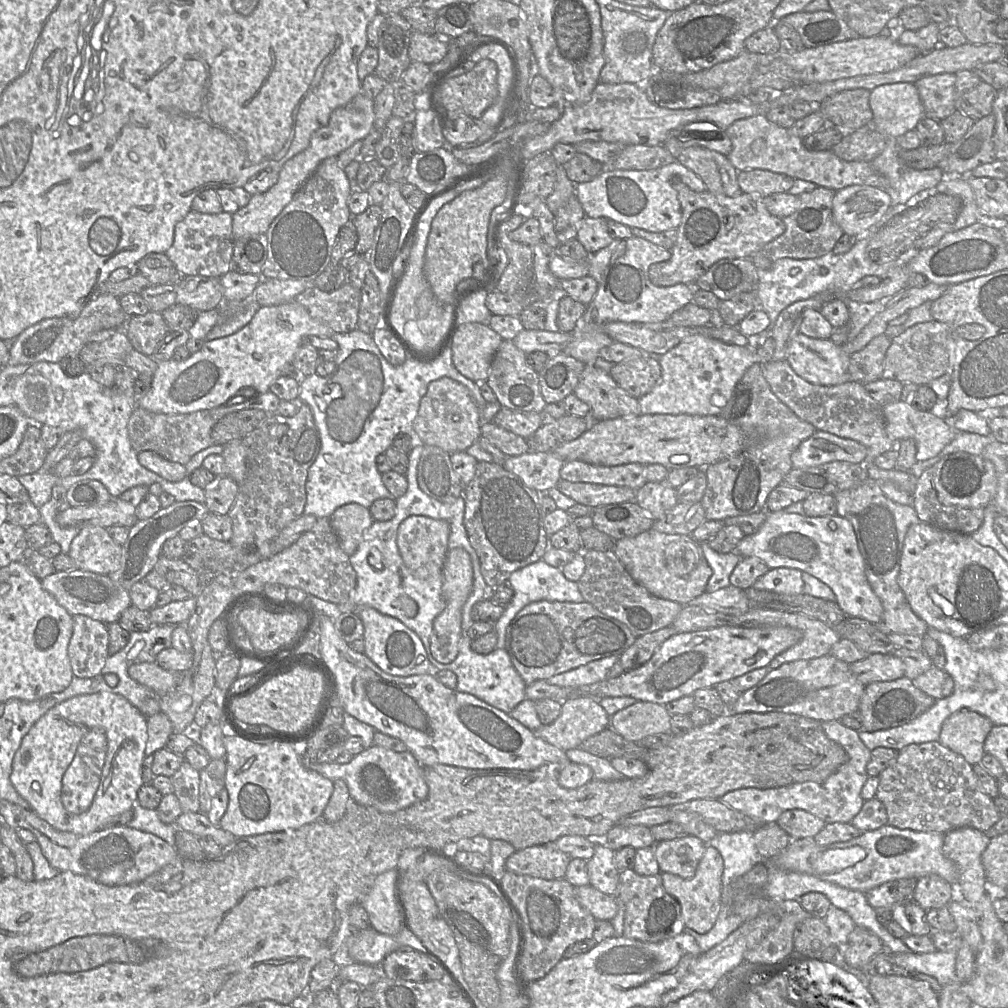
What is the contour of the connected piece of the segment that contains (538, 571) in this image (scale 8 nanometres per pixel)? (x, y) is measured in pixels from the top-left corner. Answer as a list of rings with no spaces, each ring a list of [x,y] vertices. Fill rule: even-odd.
[[[543,560],[536,561],[511,573],[507,585],[513,589],[513,597],[493,627],[493,630],[498,636],[497,648],[499,649],[504,649],[505,634],[508,625],[526,605],[542,600],[572,603],[580,603],[584,601],[577,583],[565,578],[560,569],[550,566]]]

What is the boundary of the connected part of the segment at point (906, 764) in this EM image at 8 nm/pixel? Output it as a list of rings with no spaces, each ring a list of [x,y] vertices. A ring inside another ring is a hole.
[[[938,741],[910,744],[879,775],[875,797],[887,811],[888,825],[899,829],[946,834],[961,828],[988,831],[1001,818],[982,789],[972,766]]]

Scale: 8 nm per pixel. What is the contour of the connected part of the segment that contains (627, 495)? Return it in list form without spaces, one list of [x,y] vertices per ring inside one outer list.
[[[561,479],[556,487],[576,503],[591,507],[635,501],[635,490],[626,486],[570,482]]]

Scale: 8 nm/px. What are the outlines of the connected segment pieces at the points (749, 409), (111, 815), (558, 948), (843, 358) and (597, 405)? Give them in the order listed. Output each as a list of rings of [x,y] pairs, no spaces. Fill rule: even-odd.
[[[752,364],[736,384],[733,393],[719,414],[731,424],[737,426],[744,435],[744,448],[733,458],[722,460],[704,468],[707,486],[701,504],[708,520],[721,520],[727,517],[749,515],[766,509],[766,501],[771,491],[783,483],[785,476],[793,468],[791,455],[794,450],[808,439],[816,428],[799,418],[788,406],[772,392],[763,376],[763,364]]]
[[[97,692],[75,696],[47,711],[23,737],[21,745],[13,758],[10,781],[16,791],[30,804],[30,809],[55,829],[72,832],[77,835],[87,835],[110,826],[112,820],[133,809],[135,805],[139,805],[137,796],[139,789],[144,785],[142,763],[146,757],[145,747],[147,739],[147,717],[123,696],[111,692]]]
[[[505,871],[500,882],[519,916],[522,951],[517,960],[517,975],[522,987],[546,976],[569,946],[593,938],[596,919],[580,905],[575,887],[565,878],[545,880]]]
[[[799,333],[792,339],[786,359],[798,376],[812,384],[834,386],[852,381],[849,374],[850,355],[830,339],[814,339]]]
[[[586,364],[573,393],[590,407],[590,422],[641,415],[638,399],[593,364]]]

